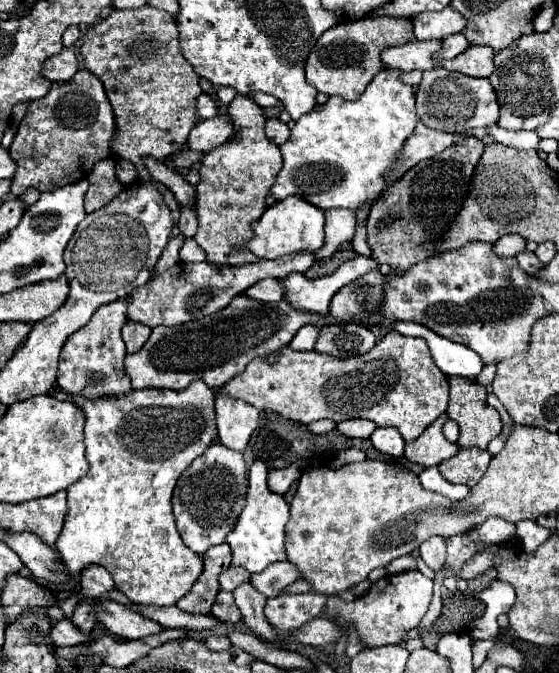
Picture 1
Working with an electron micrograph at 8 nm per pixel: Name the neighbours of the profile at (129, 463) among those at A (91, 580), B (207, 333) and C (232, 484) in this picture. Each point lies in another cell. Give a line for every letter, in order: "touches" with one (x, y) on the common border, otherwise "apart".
A: touches (102, 567)
B: touches (178, 389)
C: touches (171, 502)

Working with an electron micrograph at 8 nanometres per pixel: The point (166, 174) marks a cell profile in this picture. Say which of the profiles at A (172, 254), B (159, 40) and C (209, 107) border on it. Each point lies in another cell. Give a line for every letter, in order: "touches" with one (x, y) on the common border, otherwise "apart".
A: apart
B: touches (158, 180)
C: apart

